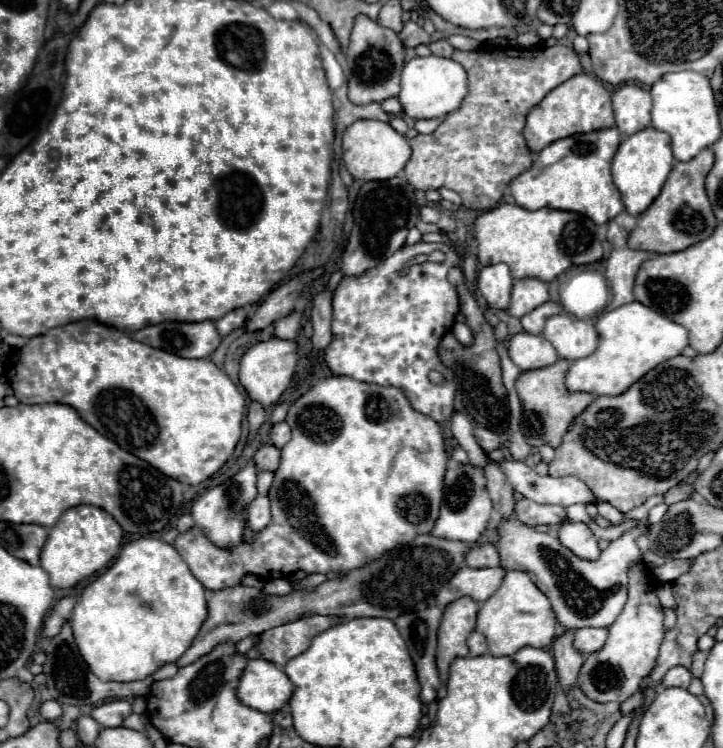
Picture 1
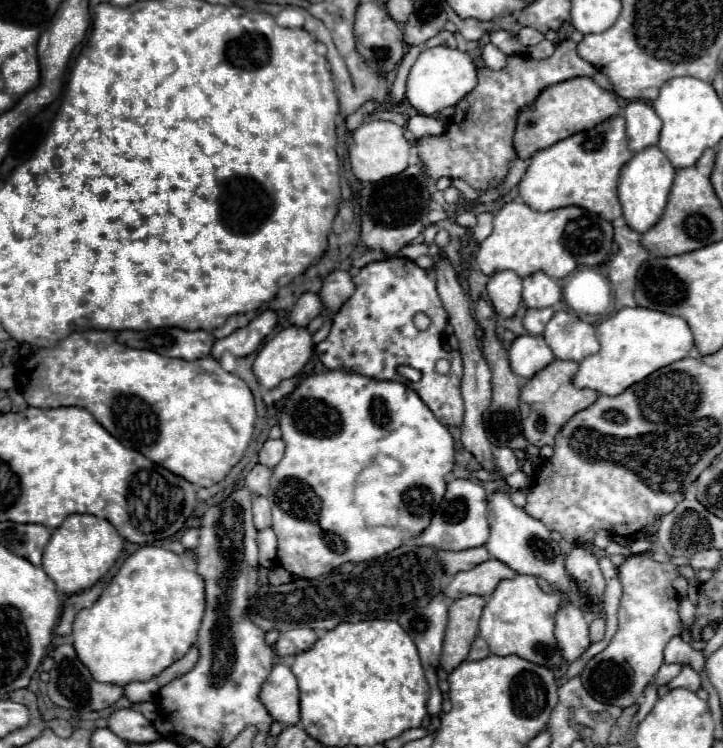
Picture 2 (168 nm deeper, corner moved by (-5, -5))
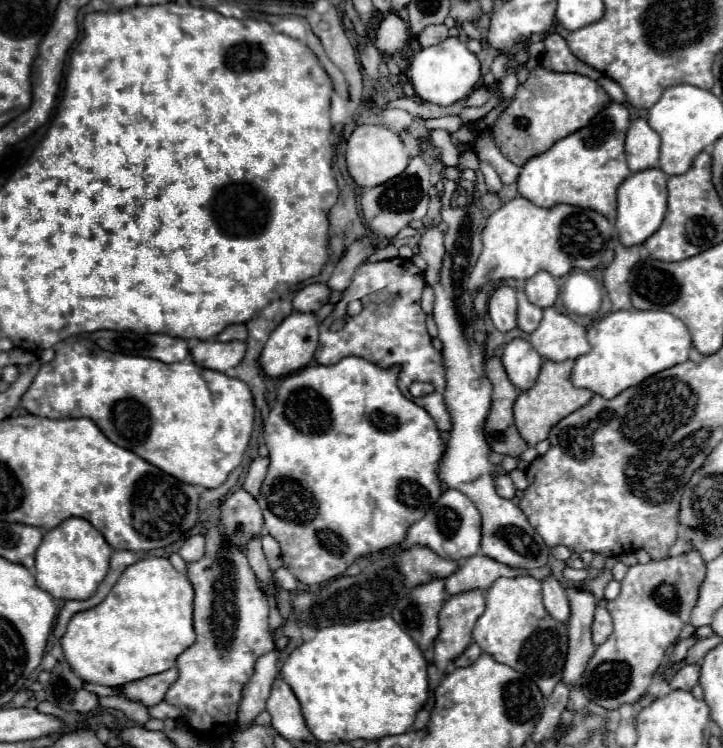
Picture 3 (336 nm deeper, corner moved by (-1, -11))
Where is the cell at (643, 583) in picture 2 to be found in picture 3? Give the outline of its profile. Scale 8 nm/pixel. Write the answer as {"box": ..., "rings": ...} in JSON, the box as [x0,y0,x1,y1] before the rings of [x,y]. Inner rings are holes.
{"box":[579,550,707,710],"rings":[[[697,550],[629,568],[627,576],[621,580],[621,594],[607,606],[615,630],[597,646],[579,682],[591,702],[617,710],[623,704],[635,704],[645,694],[655,670],[665,660],[667,648],[677,642],[681,628],[689,624],[689,614],[697,604],[705,572],[707,566]]]}

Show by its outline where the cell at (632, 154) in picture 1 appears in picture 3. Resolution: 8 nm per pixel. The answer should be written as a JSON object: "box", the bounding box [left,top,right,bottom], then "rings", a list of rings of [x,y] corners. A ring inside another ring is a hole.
{"box":[615,168,667,246],"rings":[[[649,168],[647,172],[631,174],[617,190],[617,220],[615,230],[625,246],[643,244],[663,222],[667,212],[667,174],[659,168]]]}

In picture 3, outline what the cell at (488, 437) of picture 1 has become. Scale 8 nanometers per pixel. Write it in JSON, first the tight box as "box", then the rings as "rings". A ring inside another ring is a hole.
{"box":[495,474,515,498],"rings":[[[495,474],[495,488],[497,488],[499,496],[503,496],[503,498],[515,496],[515,484],[509,474]]]}

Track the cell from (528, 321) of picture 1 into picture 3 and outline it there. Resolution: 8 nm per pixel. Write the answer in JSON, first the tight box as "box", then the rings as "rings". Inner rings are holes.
{"box":[517,288,543,334],"rings":[[[517,288],[517,302],[519,302],[519,308],[517,308],[519,328],[521,328],[525,334],[535,332],[535,328],[539,326],[539,320],[543,318],[543,310],[527,300],[523,288]]]}

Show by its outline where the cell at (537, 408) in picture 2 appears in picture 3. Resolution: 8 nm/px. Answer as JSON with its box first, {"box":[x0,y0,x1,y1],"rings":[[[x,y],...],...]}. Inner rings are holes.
{"box":[515,360,593,448],"rings":[[[545,360],[539,372],[539,378],[535,382],[533,388],[529,388],[527,392],[521,392],[519,398],[515,400],[515,426],[519,430],[519,434],[523,436],[523,440],[533,448],[539,442],[549,438],[549,430],[563,420],[565,416],[569,416],[571,412],[583,408],[583,404],[587,404],[593,396],[591,390],[583,390],[583,388],[575,388],[569,380],[573,370],[573,360],[565,360],[565,362],[551,362]]]}

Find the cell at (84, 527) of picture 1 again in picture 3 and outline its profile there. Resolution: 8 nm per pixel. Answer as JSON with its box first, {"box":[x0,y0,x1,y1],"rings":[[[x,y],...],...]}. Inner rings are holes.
{"box":[35,518,113,600],"rings":[[[67,518],[49,530],[35,554],[37,584],[57,600],[85,600],[105,578],[113,548],[103,534],[83,518]]]}

